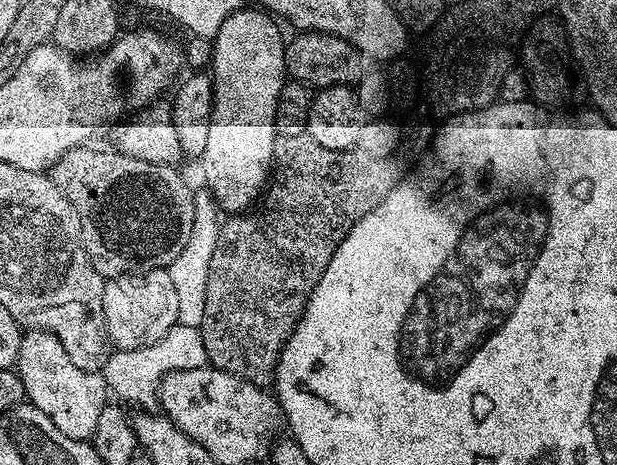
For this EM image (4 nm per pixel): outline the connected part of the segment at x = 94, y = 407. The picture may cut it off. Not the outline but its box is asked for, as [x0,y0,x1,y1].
[17,330,109,442]

